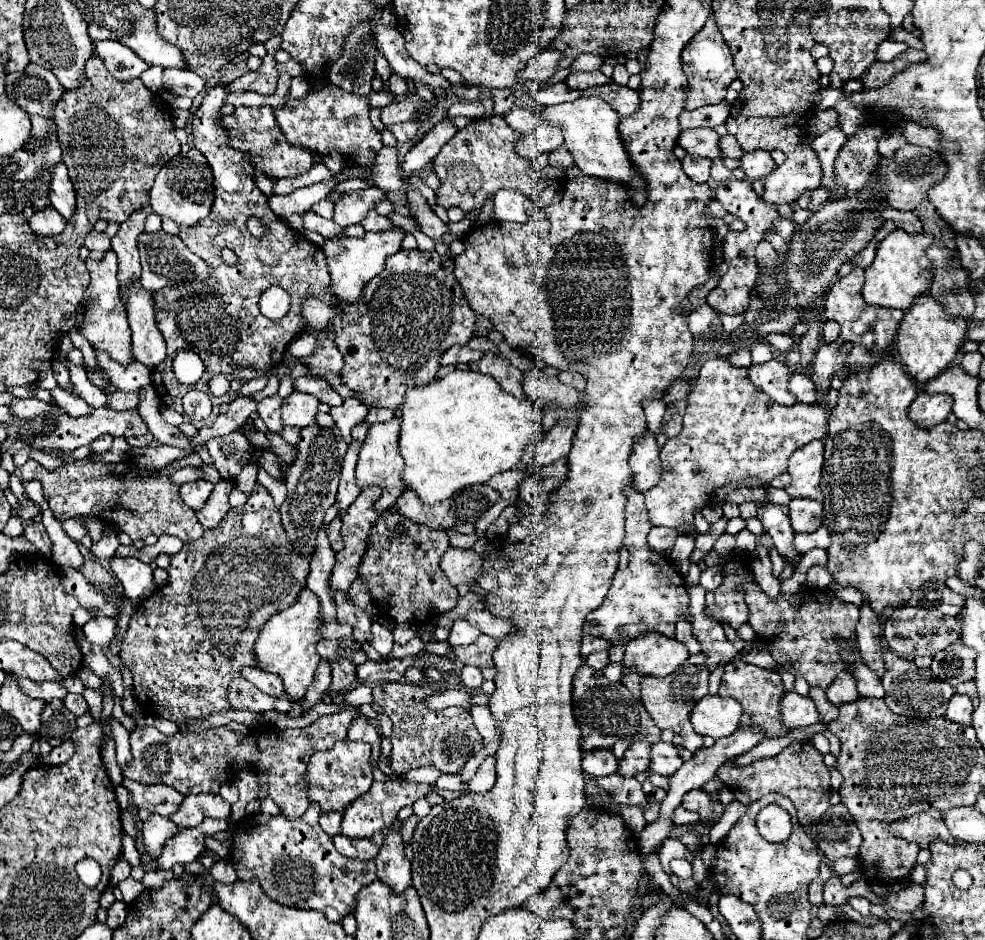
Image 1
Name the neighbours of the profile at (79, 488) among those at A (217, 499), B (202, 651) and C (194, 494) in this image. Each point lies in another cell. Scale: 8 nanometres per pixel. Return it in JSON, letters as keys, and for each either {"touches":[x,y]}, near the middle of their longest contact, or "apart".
{"A":{"touches":[199,521]},"B":{"touches":[195,539]},"C":{"touches":[184,502]}}

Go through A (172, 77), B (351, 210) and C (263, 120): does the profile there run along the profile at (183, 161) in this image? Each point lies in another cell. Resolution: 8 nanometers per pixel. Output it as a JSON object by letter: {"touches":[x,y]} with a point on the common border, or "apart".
{"A":"apart","B":"apart","C":"apart"}

